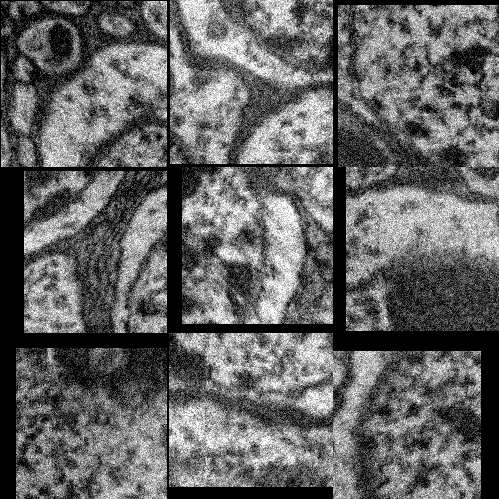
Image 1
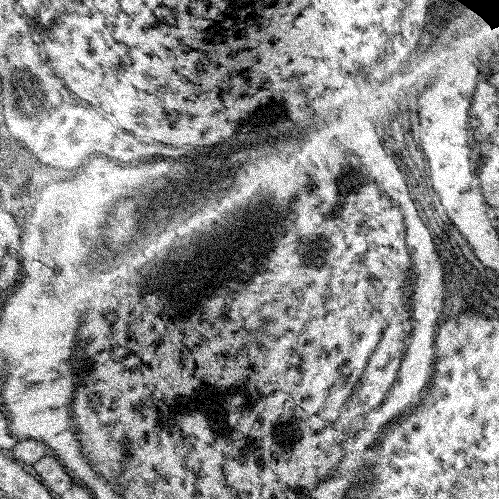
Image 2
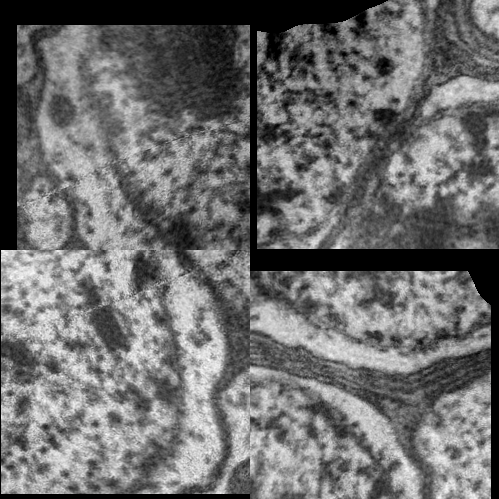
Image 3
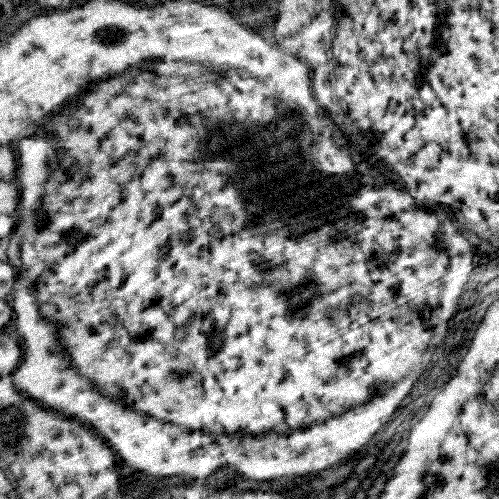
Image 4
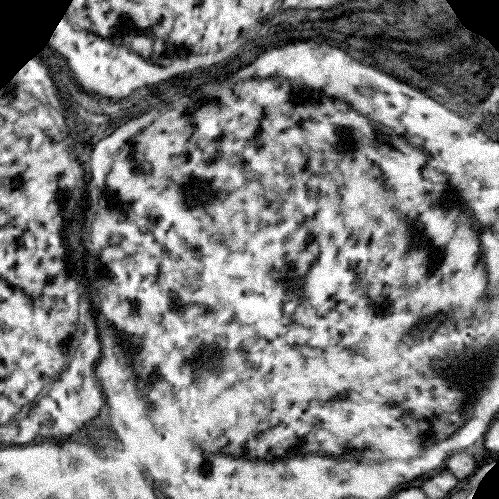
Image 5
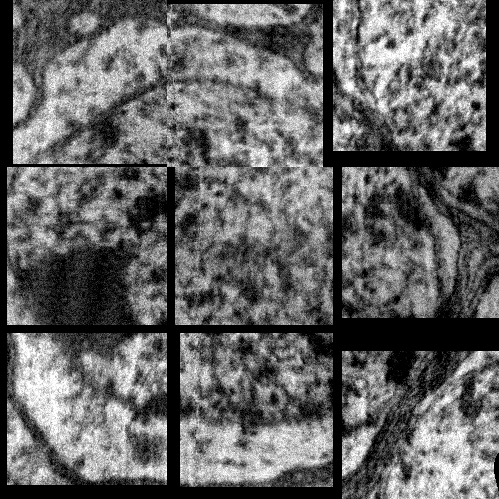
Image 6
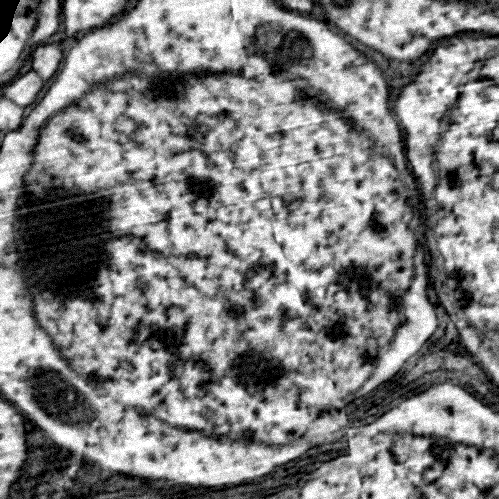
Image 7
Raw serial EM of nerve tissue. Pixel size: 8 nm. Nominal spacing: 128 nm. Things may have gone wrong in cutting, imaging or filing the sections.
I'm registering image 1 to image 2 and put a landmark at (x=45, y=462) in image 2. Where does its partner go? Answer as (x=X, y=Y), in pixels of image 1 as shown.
(x=335, y=365)

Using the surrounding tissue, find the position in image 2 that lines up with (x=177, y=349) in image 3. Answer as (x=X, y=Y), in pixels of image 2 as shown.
(x=322, y=494)

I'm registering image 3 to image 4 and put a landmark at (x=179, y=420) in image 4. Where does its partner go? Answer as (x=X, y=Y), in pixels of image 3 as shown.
(x=164, y=307)

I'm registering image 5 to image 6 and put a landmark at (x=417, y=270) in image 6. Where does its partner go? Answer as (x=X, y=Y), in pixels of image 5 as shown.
(x=147, y=151)

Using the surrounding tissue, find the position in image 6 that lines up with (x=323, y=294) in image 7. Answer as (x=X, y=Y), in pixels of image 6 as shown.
(x=347, y=248)

